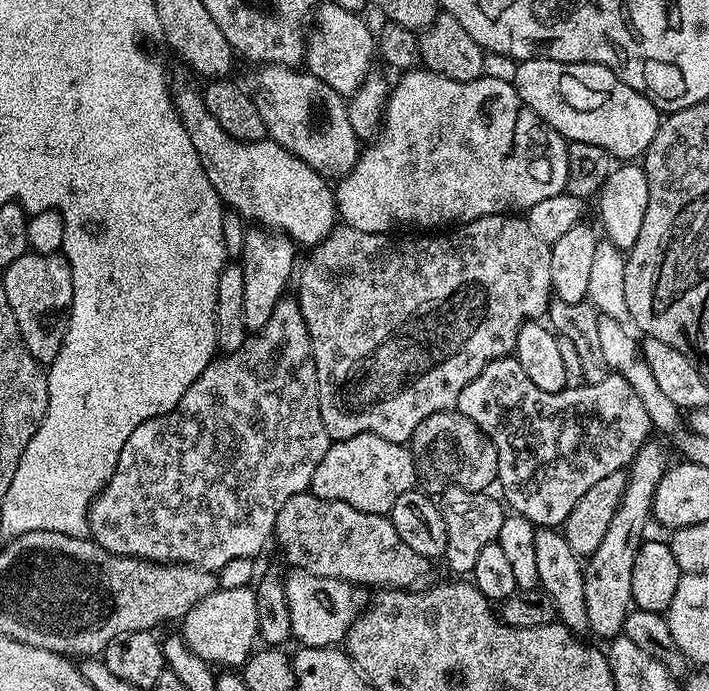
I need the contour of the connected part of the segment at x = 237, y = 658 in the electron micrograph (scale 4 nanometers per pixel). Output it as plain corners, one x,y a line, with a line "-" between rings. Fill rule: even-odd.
217,587
182,621
182,635
186,646
206,663
223,666
228,670
236,670
243,666
252,655
258,644
258,606
256,594
251,587
224,588

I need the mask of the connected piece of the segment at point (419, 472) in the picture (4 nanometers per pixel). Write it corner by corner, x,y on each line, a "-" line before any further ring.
449,410
422,418
410,441
416,479
422,485
433,484
437,490
461,488
467,492
483,492
497,483
498,454
490,438
470,418

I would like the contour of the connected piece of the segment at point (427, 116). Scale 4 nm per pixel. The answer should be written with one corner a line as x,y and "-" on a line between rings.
423,66
403,73
399,79
397,84
395,81
391,85
388,101
384,105
382,127
376,139
361,151
356,165
349,170
347,176
341,176
335,185
336,210
339,219
347,227
363,232
383,232
385,234
391,233
395,224
409,224
412,227
409,229
412,230
440,230
445,226
455,225
457,222
477,220
483,216
524,214
546,198
565,195
569,141
557,134
542,118
538,118
538,114
534,114
534,110
530,110
524,105
522,98
516,92
515,84
507,84
498,78
490,78
485,75
478,77
474,82
454,82
442,74
428,71

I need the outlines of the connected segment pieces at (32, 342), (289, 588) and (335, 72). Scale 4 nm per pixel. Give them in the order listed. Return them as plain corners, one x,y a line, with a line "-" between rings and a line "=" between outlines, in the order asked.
29,250
17,261
10,262
7,268
3,269
2,276
6,302
10,302
10,310
14,310
22,342
41,366
52,364
54,358
58,358
60,344
64,341
64,328
61,321
59,324
56,319
59,316
61,319
72,307
74,294
68,259
62,254
43,256
=
299,570
289,571
289,576
283,577
284,589
286,590
286,606
290,608
290,626
292,636
297,645
306,648
331,648
339,645
347,636
350,626
355,622
358,615
356,608
356,596
353,585
347,580
335,580
334,578
322,578
309,572
=
334,2
321,3
315,9
316,29
311,29
306,40
306,68
314,73
326,86
345,98
358,90
358,86
373,71
372,56
377,55
376,36
368,29
363,15
347,12

